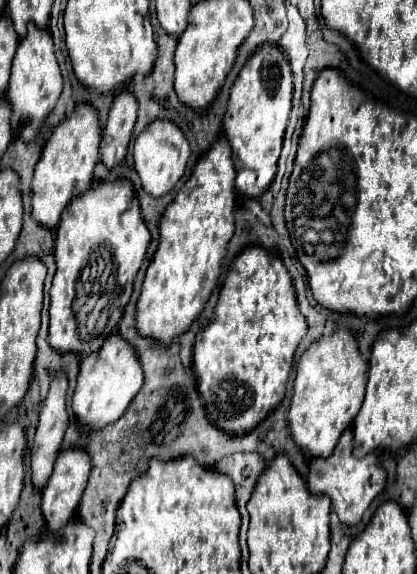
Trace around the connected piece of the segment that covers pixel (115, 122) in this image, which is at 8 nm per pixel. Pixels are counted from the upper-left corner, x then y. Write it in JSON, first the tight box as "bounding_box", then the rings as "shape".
{"bounding_box":[101,90,137,170],"shape":[[[125,90],[121,92],[111,106],[107,126],[103,130],[103,140],[101,140],[101,162],[111,170],[119,166],[127,154],[133,126],[137,120],[137,100],[135,96]]]}

